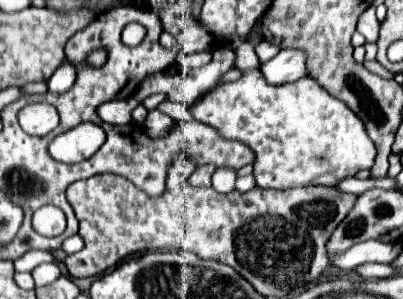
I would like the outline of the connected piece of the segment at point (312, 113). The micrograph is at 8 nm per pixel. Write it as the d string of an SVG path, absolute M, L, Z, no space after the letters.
M242 42L238 48L234 48L236 54L236 68L242 72L242 76L236 82L220 84L212 94L204 94L196 106L192 106L190 114L194 120L212 126L224 140L236 140L246 144L254 152L254 180L256 188L274 188L274 190L286 190L296 186L336 186L340 180L354 176L356 172L370 168L376 158L376 146L366 134L366 128L362 120L338 98L328 94L316 80L310 76L304 76L290 84L270 86L262 72L260 72L260 60L254 52L254 46L250 42Z

